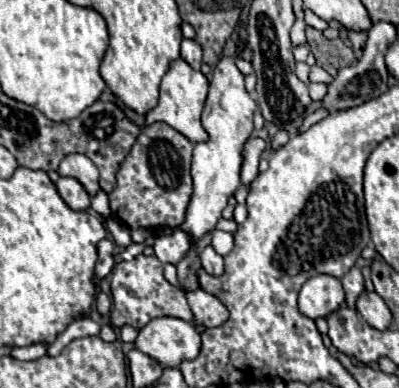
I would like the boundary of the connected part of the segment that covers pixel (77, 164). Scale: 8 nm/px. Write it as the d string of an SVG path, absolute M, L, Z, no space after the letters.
M69 154L59 164L59 176L71 176L83 184L89 196L99 192L99 170L97 166L83 154Z

